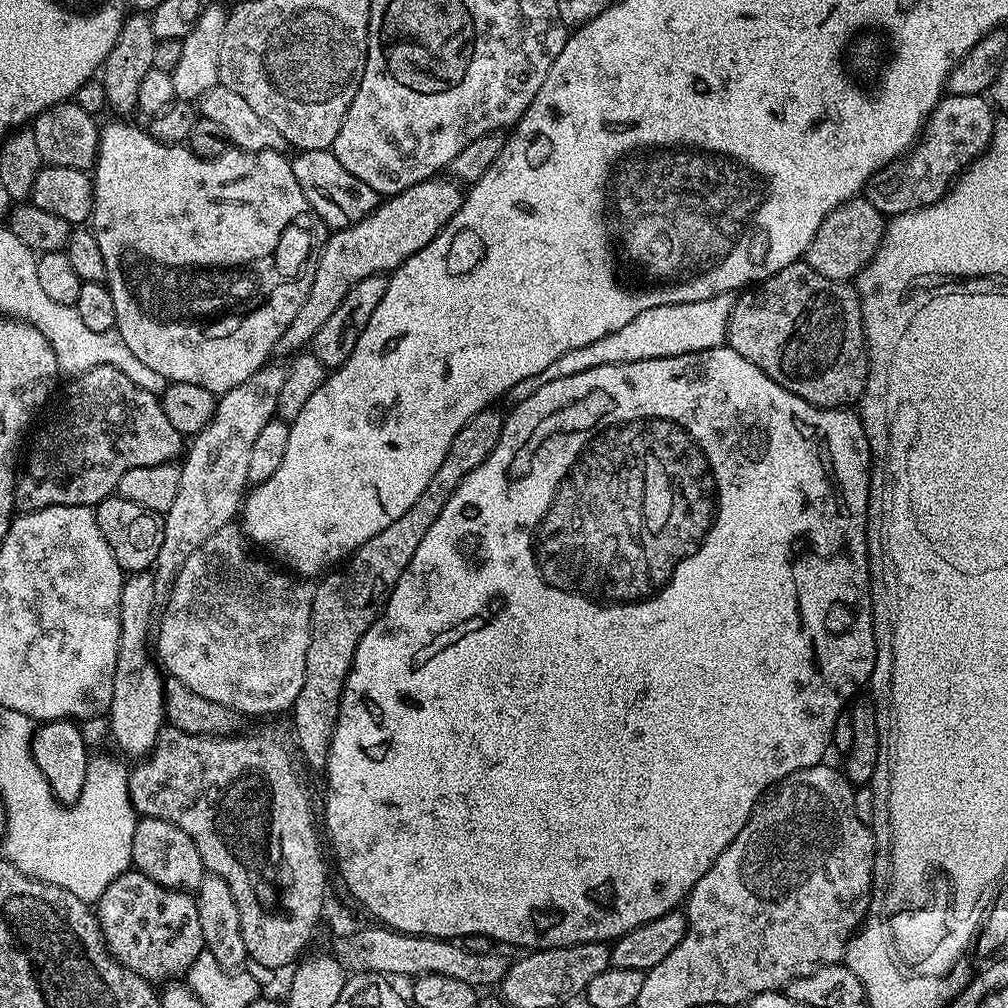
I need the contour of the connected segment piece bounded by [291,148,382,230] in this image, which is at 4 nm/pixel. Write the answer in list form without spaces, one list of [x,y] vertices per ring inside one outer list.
[[[300,150],[295,155],[291,157],[294,178],[298,178],[298,186],[302,186],[306,202],[310,202],[325,229],[349,228],[354,222],[370,215],[380,203],[380,193],[370,190],[370,186],[366,186],[362,178],[354,178],[354,174],[350,174],[350,170],[346,170],[346,166],[338,162],[338,158],[331,150]]]

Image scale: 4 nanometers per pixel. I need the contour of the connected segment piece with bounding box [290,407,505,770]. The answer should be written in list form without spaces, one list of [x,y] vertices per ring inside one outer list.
[[[490,407],[474,414],[474,418],[470,418],[470,422],[466,422],[466,426],[454,434],[454,442],[450,442],[450,450],[446,450],[442,466],[434,470],[434,478],[430,478],[426,490],[418,494],[418,502],[414,502],[414,506],[410,506],[402,518],[390,522],[386,530],[378,530],[374,538],[351,553],[335,570],[329,571],[319,581],[320,585],[315,585],[312,593],[312,633],[310,646],[306,650],[306,674],[302,690],[298,690],[298,698],[290,709],[299,759],[304,759],[310,767],[323,770],[328,765],[342,690],[354,662],[354,650],[358,650],[358,642],[362,642],[362,634],[370,630],[370,626],[384,611],[398,578],[402,578],[406,566],[410,566],[410,558],[414,558],[414,550],[418,550],[418,542],[426,538],[430,526],[434,526],[438,514],[442,514],[442,506],[450,502],[454,490],[458,490],[462,481],[478,470],[478,466],[490,458],[494,446],[498,446],[505,413],[496,411],[495,407]]]

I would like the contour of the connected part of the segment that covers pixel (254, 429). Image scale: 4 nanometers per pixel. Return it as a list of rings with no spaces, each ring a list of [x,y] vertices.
[[[276,363],[265,364],[253,376],[246,378],[246,382],[242,382],[231,388],[230,391],[223,393],[217,399],[216,409],[210,422],[195,436],[191,437],[190,443],[183,453],[182,461],[184,460],[184,464],[179,465],[180,482],[177,497],[174,498],[170,510],[163,515],[163,542],[151,571],[154,578],[155,600],[158,604],[165,603],[168,600],[178,570],[182,568],[189,554],[202,546],[206,539],[210,538],[212,534],[216,534],[222,526],[231,523],[241,511],[250,484],[248,479],[250,449],[254,447],[254,441],[258,439],[262,426],[269,424],[276,416],[278,393],[282,390],[282,382],[286,382],[288,374],[288,369],[284,364]]]

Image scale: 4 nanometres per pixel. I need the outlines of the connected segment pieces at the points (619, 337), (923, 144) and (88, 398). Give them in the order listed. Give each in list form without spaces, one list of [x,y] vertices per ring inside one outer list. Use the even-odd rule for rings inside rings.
[[[727,295],[706,298],[702,302],[682,302],[670,306],[654,306],[654,310],[642,310],[642,314],[638,314],[634,322],[626,322],[622,330],[614,330],[606,334],[606,338],[590,342],[590,346],[578,346],[578,350],[570,350],[562,354],[562,358],[550,362],[550,366],[546,366],[542,374],[534,374],[534,378],[518,382],[518,386],[511,390],[511,403],[521,404],[523,400],[530,398],[530,394],[534,394],[534,390],[538,390],[538,386],[546,386],[546,382],[554,382],[554,378],[570,378],[570,374],[582,374],[582,370],[594,370],[594,366],[670,358],[719,348],[728,335],[728,319],[733,303],[733,297]]]
[[[945,95],[933,110],[919,141],[868,181],[866,199],[886,218],[937,204],[956,183],[960,173],[988,148],[997,122],[992,112],[993,105],[983,95]]]
[[[107,364],[69,380],[72,381],[64,388],[61,412],[41,430],[40,437],[32,444],[28,461],[25,464],[23,461],[22,471],[16,477],[14,508],[17,513],[37,512],[50,506],[95,506],[115,493],[122,474],[130,474],[130,470],[142,466],[167,464],[185,451],[185,437],[170,426],[170,418],[166,418],[160,405],[160,396],[130,382],[122,370]]]

